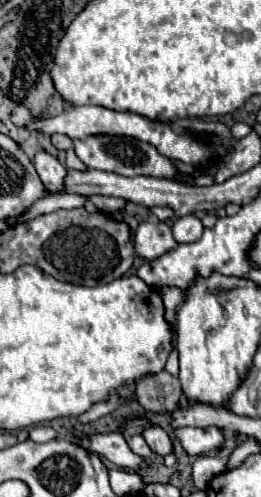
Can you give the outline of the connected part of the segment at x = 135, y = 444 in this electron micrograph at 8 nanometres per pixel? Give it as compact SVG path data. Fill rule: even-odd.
M133 435L133 437L129 437L129 439L127 439L127 443L129 443L131 451L133 451L135 455L143 457L143 459L147 459L147 457L151 455L151 449L149 449L149 445L145 443L145 439L143 439L141 435Z

